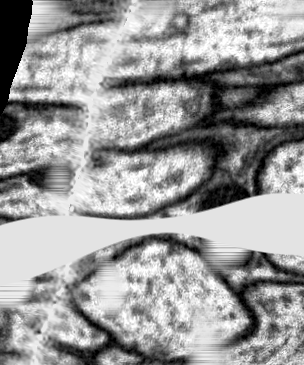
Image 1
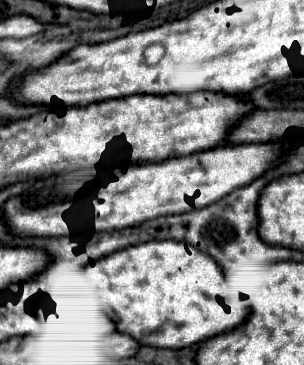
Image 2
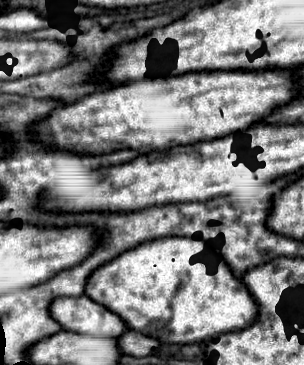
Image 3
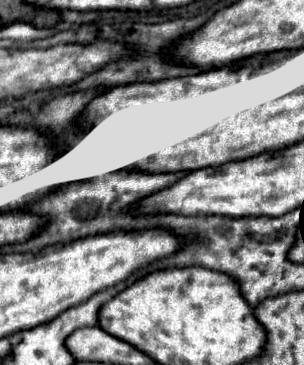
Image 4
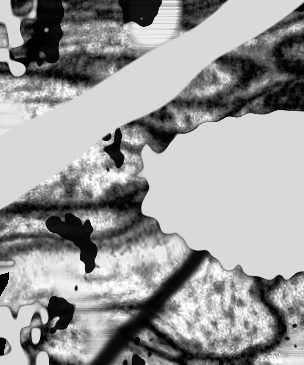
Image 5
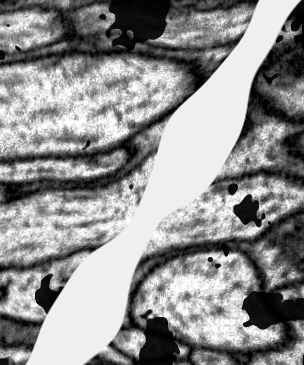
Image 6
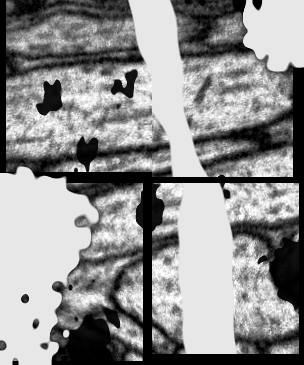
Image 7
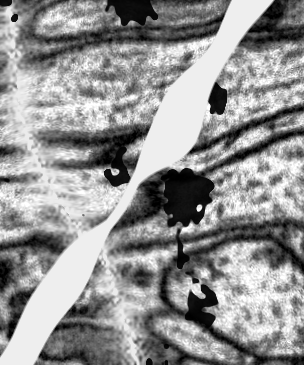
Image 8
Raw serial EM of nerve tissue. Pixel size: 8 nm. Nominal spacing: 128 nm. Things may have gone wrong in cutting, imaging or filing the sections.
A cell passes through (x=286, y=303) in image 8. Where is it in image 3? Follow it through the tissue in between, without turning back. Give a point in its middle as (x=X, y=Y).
(x=178, y=290)

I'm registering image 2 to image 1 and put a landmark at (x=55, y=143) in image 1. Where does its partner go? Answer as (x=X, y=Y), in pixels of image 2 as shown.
(x=39, y=155)

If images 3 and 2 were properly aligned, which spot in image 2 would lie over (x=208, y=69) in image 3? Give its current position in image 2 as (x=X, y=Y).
(x=212, y=74)

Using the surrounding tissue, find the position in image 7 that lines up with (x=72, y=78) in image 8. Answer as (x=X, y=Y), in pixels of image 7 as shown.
(x=84, y=89)

